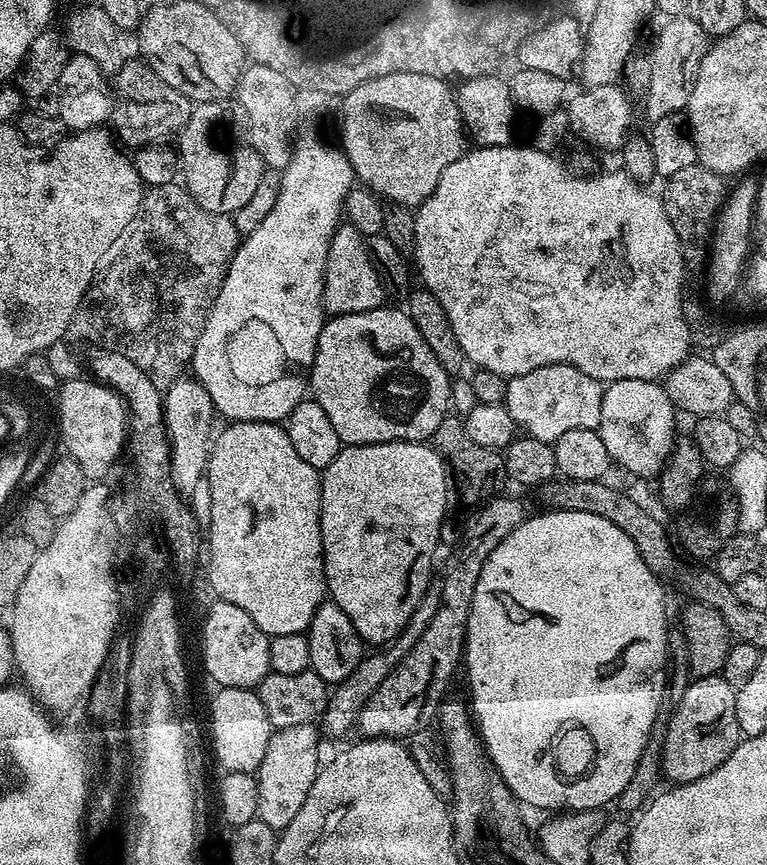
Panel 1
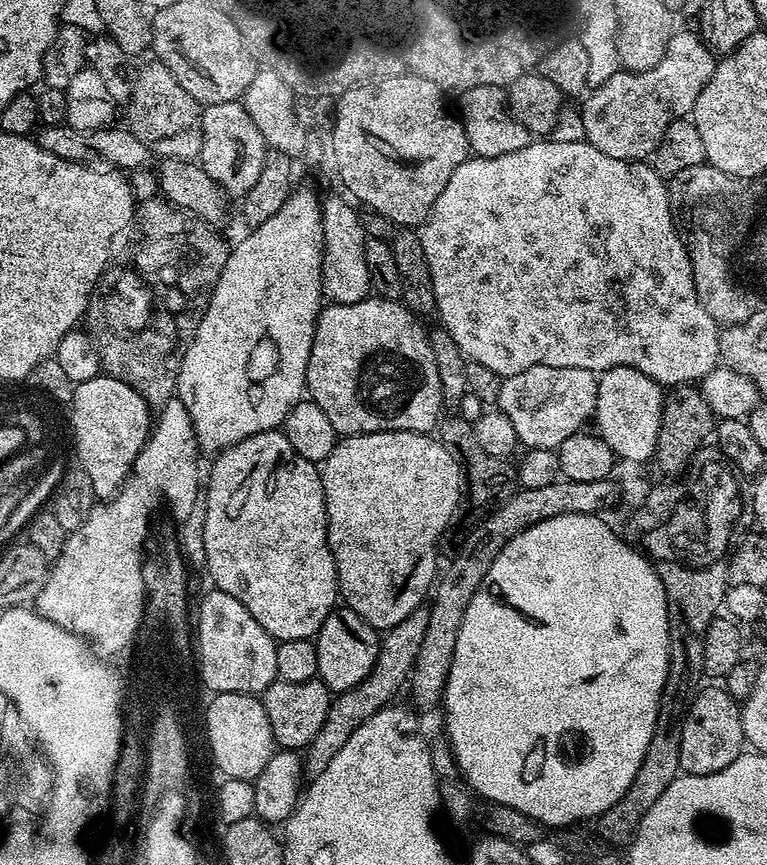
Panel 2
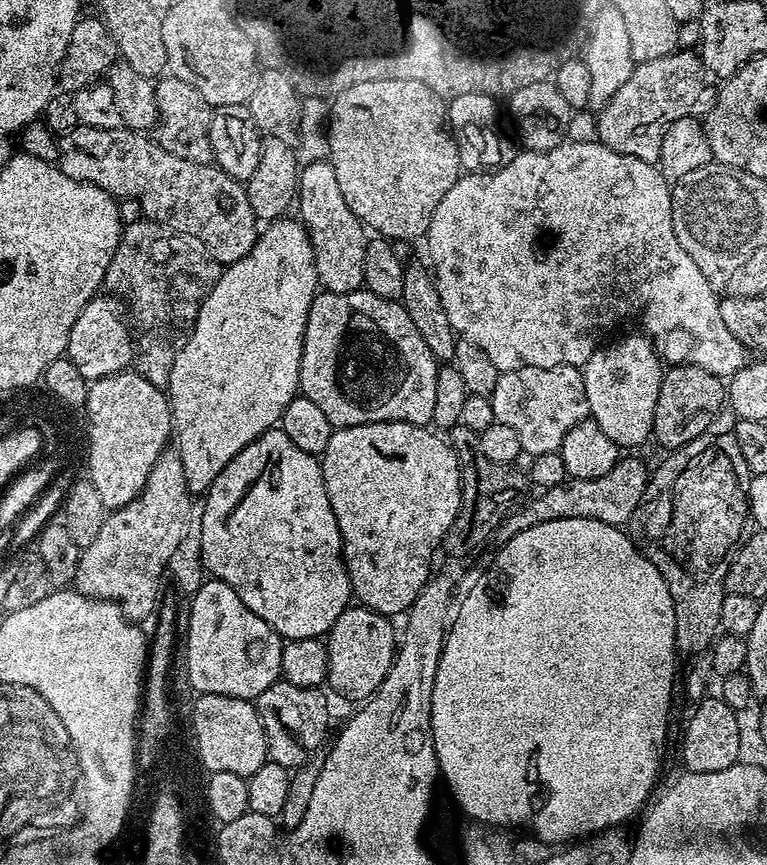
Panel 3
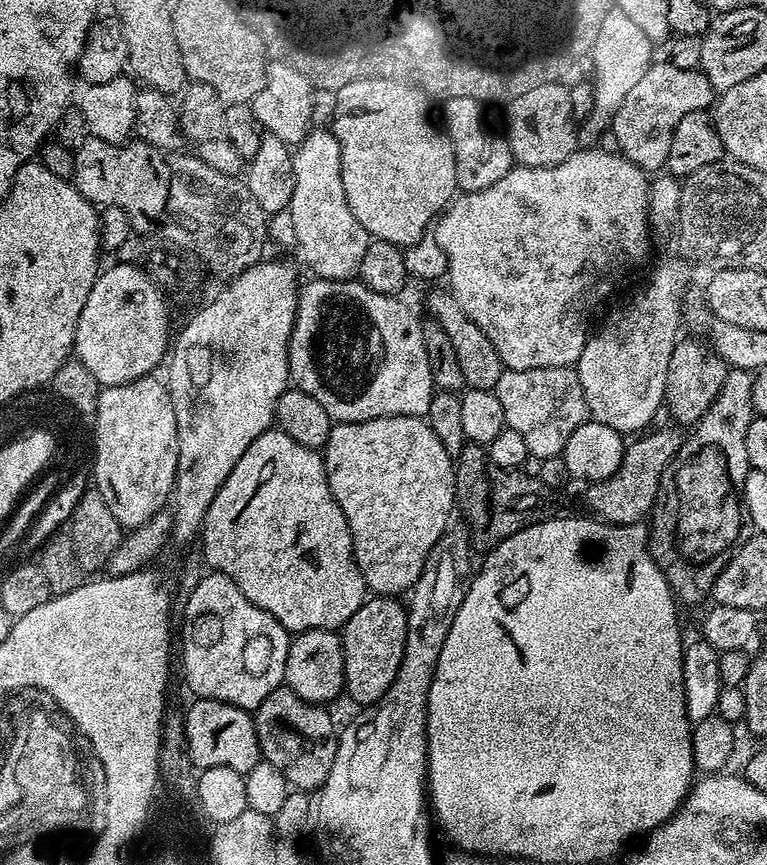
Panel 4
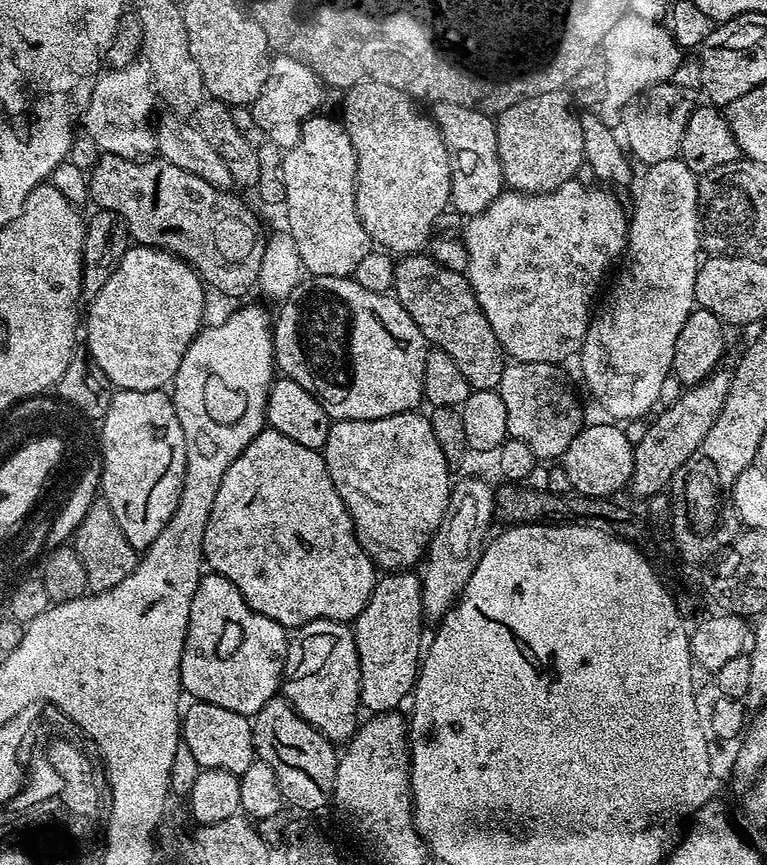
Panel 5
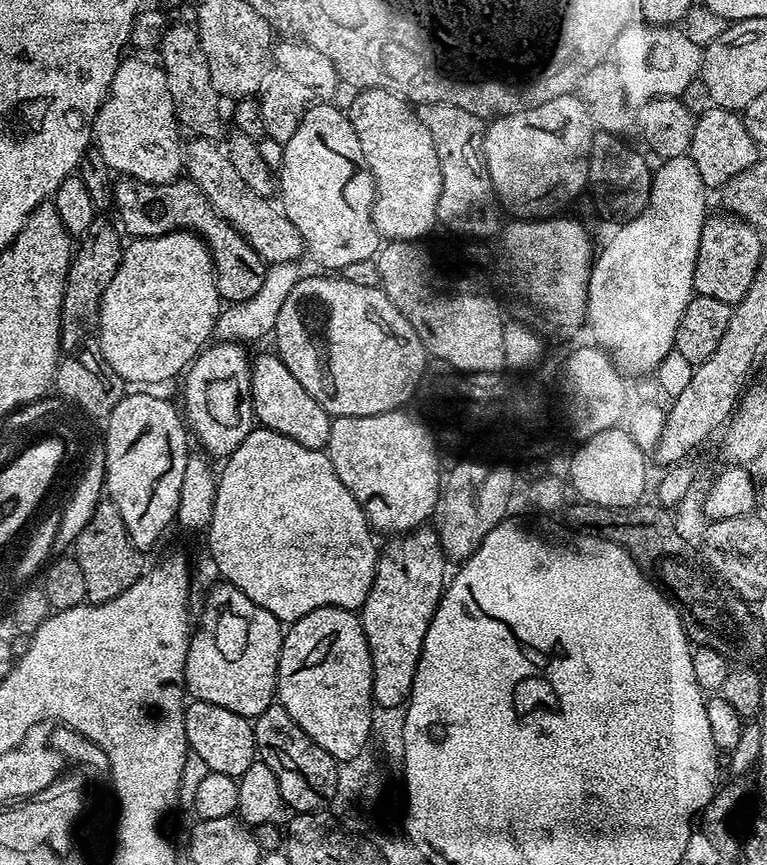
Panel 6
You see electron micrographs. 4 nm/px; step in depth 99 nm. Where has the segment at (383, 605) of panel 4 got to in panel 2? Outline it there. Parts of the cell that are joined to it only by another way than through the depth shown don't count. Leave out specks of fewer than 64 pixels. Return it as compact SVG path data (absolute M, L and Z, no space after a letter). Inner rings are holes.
M337 606L322 622L320 633L314 637L318 654L318 670L316 675L328 687L328 691L339 694L358 686L370 674L374 662L378 658L381 633L371 628L358 614L354 614L346 606Z

